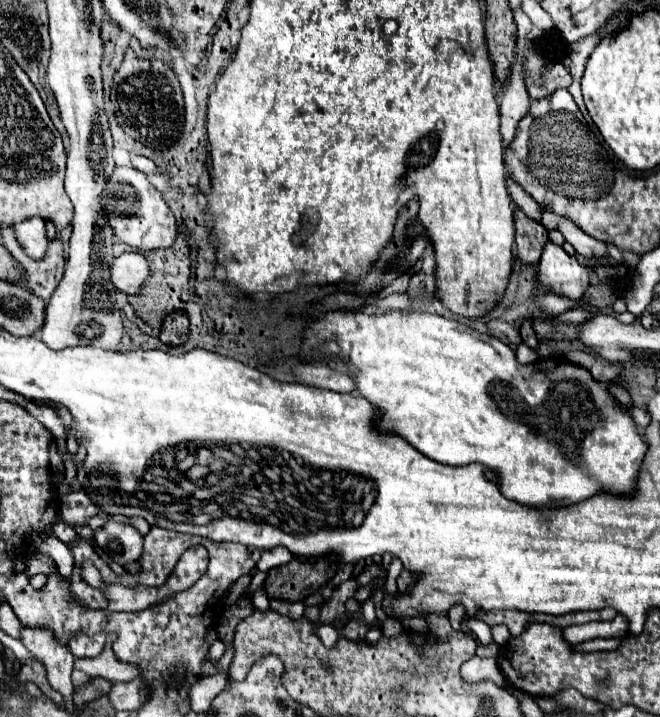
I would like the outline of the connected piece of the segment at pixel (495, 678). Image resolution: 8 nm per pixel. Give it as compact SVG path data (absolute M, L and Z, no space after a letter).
M474 656L474 658L470 658L468 662L462 664L460 674L468 684L478 684L478 682L484 682L484 680L492 680L500 688L506 684L506 680L502 676L502 670L498 668L496 658L478 658L478 656Z

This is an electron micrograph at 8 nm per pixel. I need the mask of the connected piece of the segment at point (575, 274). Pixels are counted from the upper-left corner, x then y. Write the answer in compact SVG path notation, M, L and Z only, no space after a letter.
M548 242L538 262L534 276L538 288L548 288L552 294L580 300L588 288L588 268L580 266L574 256L568 256L562 246Z

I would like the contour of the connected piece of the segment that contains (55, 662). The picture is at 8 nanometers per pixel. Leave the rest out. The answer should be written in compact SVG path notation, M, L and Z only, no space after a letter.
M32 628L22 630L22 644L46 666L48 672L48 682L54 690L58 690L66 700L72 700L74 686L70 680L72 666L74 666L74 656L70 650L60 648L48 632L36 632Z

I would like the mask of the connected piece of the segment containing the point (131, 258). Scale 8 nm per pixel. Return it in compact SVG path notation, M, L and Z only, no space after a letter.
M122 254L112 260L112 282L124 294L138 294L152 276L150 264L142 254Z

